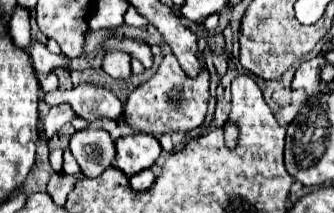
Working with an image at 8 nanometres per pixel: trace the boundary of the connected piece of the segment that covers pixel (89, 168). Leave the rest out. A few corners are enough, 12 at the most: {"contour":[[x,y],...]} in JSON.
{"contour":[[82,129],[70,151],[86,179],[116,165],[114,139]]}

